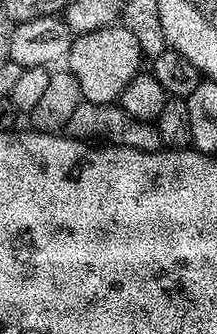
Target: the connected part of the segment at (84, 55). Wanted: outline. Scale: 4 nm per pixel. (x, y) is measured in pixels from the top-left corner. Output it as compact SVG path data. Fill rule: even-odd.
M114 24L95 32L76 35L69 49L67 68L75 76L75 80L79 80L84 101L107 104L116 103L133 77L142 73L141 62L143 63L143 55L135 36L127 32L124 24Z

